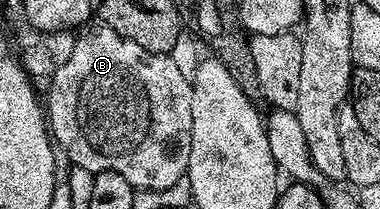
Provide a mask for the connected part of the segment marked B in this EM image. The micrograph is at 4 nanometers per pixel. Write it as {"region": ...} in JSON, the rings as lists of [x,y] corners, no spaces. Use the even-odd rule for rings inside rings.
{"region":[[[100,23],[94,25],[94,29],[86,28],[84,30],[86,33],[77,37],[75,51],[71,51],[71,59],[67,59],[67,63],[63,63],[63,67],[59,67],[59,71],[55,71],[55,75],[48,82],[47,120],[54,142],[59,146],[60,152],[73,165],[77,164],[79,168],[86,169],[86,174],[115,171],[119,175],[123,175],[123,179],[127,179],[127,183],[131,183],[134,190],[137,191],[156,191],[179,183],[179,179],[188,174],[189,160],[191,159],[191,95],[193,94],[193,86],[190,78],[172,61],[174,59],[172,56],[164,53],[152,53],[139,47],[139,43],[131,43],[131,39],[120,37],[111,27]]]}

